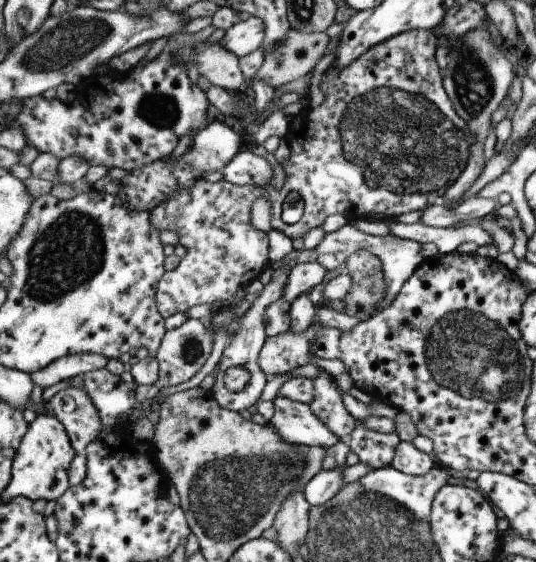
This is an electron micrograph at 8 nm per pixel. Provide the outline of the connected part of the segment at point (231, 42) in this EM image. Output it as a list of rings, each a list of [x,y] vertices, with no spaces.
[[[250,16],[247,20],[237,23],[225,32],[219,42],[228,51],[232,51],[239,58],[244,58],[246,55],[261,49],[264,39],[266,39],[264,21],[258,17]]]

